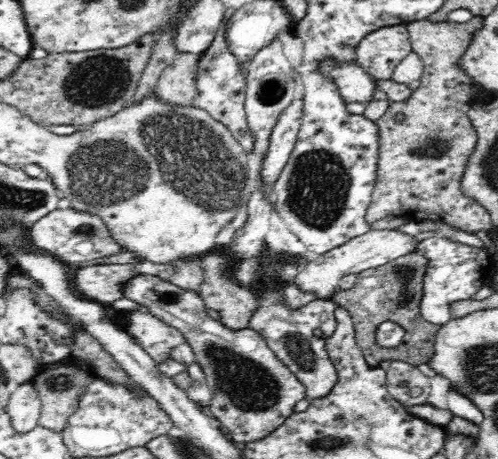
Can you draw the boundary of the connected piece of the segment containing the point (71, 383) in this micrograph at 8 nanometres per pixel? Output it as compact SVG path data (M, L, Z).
M76 364L58 365L56 368L39 370L33 378L33 384L41 400L41 416L39 425L54 432L62 433L67 428L70 416L76 413L80 398L94 379L91 370Z

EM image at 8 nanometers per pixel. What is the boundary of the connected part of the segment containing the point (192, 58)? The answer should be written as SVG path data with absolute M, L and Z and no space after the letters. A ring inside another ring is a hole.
M178 53L163 70L153 91L158 100L177 107L190 106L192 99L197 96L198 60L198 54Z

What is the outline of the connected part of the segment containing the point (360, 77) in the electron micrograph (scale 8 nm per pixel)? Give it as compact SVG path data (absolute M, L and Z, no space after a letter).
M322 60L318 64L318 71L330 77L338 93L342 95L344 103L372 101L372 92L377 89L376 80L370 76L356 61L339 62L339 60Z

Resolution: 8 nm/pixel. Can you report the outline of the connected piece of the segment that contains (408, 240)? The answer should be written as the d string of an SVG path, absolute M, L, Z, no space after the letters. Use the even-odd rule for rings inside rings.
M372 229L366 234L350 238L346 244L336 246L328 252L320 255L315 260L308 262L292 282L302 291L316 294L316 299L330 299L339 288L339 280L349 274L357 275L359 272L376 268L382 264L388 264L392 260L406 256L410 252L418 251L418 240L416 237L398 231L398 229Z

